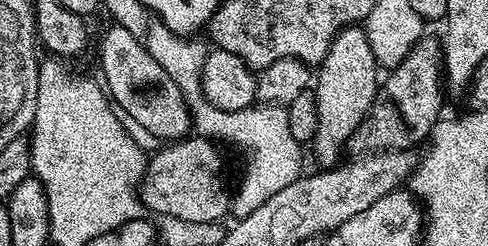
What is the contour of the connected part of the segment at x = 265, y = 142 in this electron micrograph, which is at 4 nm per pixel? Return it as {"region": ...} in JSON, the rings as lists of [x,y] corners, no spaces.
{"region":[[[153,21],[148,27],[148,36],[145,34],[142,42],[148,48],[150,57],[154,57],[154,61],[158,61],[158,65],[162,65],[166,73],[170,73],[174,85],[178,85],[184,95],[188,111],[192,114],[191,126],[195,134],[213,141],[225,139],[244,154],[244,176],[237,187],[235,184],[234,194],[230,199],[230,211],[236,219],[245,219],[247,215],[254,213],[254,209],[266,205],[266,201],[270,201],[274,193],[286,189],[286,185],[300,178],[302,144],[296,140],[294,133],[290,133],[290,121],[285,108],[274,103],[260,103],[246,109],[227,111],[220,109],[218,105],[212,105],[200,84],[200,70],[210,50],[209,44],[204,44],[200,37],[175,35],[165,23]]]}

